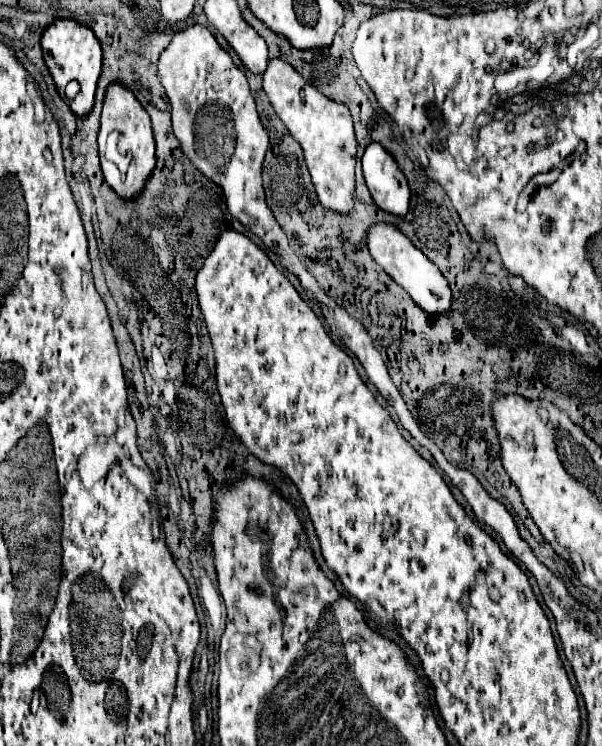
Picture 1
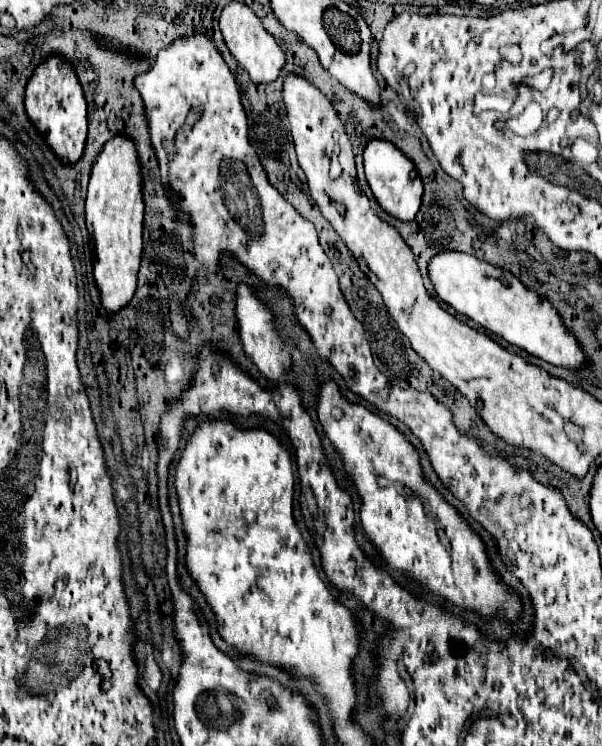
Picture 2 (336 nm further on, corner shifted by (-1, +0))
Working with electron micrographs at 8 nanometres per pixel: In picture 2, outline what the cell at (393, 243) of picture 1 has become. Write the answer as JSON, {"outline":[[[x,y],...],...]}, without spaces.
{"outline":[[[457,251],[437,253],[429,261],[427,269],[429,269],[429,281],[437,297],[449,307],[453,307],[457,313],[473,319],[477,325],[503,337],[507,343],[513,343],[551,365],[561,365],[571,369],[585,365],[583,351],[579,349],[575,337],[565,331],[553,305],[547,301],[537,303],[533,299],[533,293],[529,293],[515,275],[497,269],[485,261],[479,261],[473,255]]]}

